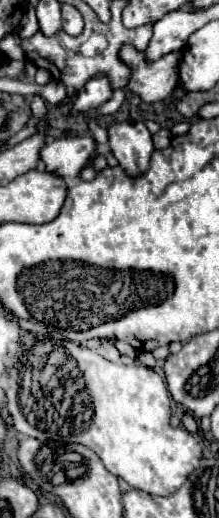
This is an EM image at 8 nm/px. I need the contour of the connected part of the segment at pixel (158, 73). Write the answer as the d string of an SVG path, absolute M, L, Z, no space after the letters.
M125 45L121 49L121 59L133 69L127 89L137 93L147 103L173 95L173 91L179 87L179 77L175 75L175 63L179 63L179 55L181 53L171 53L155 63L147 63L143 53L131 45Z

